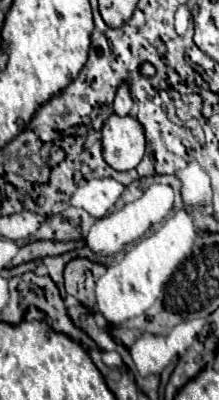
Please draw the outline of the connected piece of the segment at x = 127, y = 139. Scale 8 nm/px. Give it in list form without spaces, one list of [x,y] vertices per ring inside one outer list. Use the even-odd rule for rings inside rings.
[[[110,116],[102,126],[102,152],[114,170],[132,170],[146,150],[144,130],[132,116]]]

